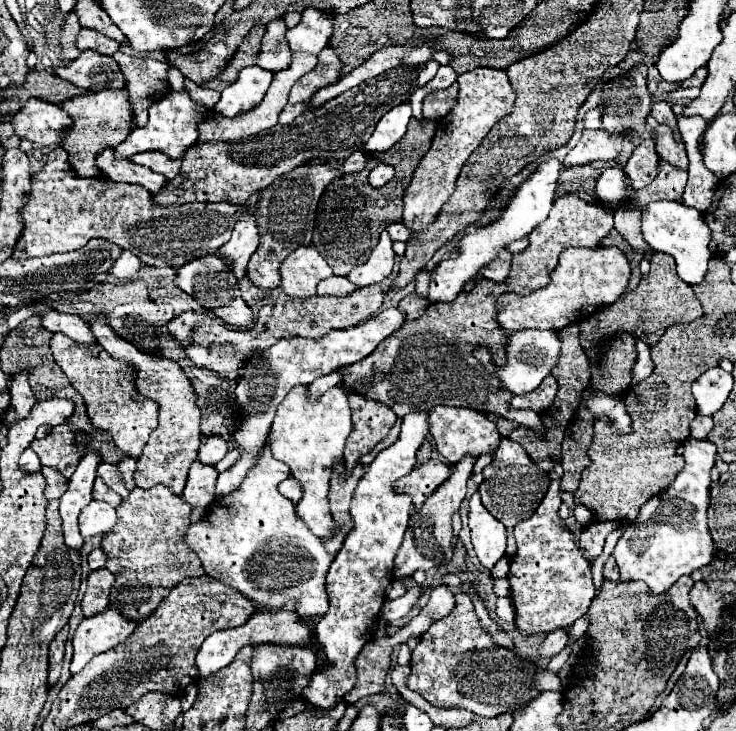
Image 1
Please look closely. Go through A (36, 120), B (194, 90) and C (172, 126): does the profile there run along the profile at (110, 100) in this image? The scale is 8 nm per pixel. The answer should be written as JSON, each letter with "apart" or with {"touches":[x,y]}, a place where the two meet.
{"A":{"touches":[70,120]},"B":"apart","C":{"touches":[124,139]}}

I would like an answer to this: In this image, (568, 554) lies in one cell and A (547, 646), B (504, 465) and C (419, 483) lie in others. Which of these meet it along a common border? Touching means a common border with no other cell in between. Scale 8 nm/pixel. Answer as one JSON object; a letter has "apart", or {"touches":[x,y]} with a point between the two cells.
{"A":{"touches":[557,628]},"B":{"touches":[536,507]},"C":"apart"}

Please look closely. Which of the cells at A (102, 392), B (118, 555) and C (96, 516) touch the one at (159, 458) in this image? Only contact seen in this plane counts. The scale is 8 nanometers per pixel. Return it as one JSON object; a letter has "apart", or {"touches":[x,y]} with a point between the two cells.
{"A":{"touches":[136,390]},"B":{"touches":[160,484]},"C":"apart"}

